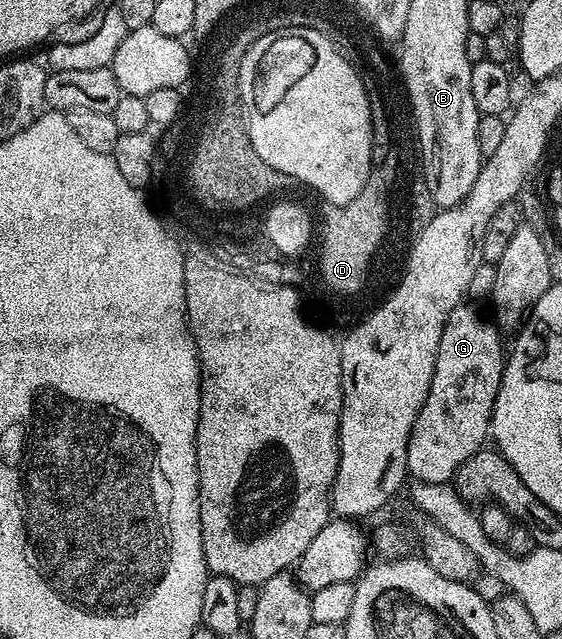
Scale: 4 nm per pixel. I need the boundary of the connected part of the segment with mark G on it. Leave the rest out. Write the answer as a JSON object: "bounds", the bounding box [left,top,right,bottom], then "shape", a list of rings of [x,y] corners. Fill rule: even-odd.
{"bounds":[406,303,503,484],"shape":[[[469,303],[459,304],[456,310],[452,310],[448,322],[444,322],[444,334],[440,334],[436,366],[432,370],[432,386],[410,431],[406,470],[418,482],[445,484],[453,481],[460,466],[464,466],[464,462],[468,462],[468,458],[472,458],[477,452],[483,451],[485,444],[482,443],[491,435],[490,418],[494,415],[494,400],[502,389],[503,333],[489,315],[486,317],[484,313],[477,312]]]}

